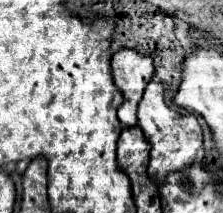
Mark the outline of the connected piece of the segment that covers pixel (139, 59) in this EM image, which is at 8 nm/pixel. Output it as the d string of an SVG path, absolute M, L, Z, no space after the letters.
M119 50L111 58L115 86L123 92L123 104L117 110L123 128L133 128L137 122L137 104L145 86L153 78L153 60L135 50Z

